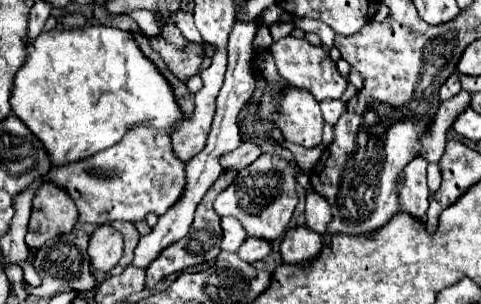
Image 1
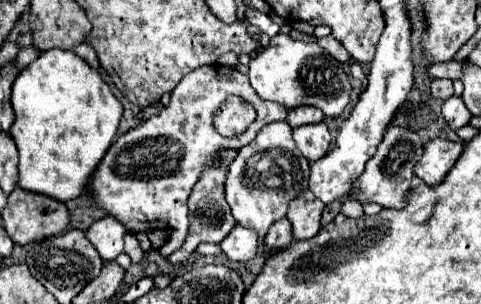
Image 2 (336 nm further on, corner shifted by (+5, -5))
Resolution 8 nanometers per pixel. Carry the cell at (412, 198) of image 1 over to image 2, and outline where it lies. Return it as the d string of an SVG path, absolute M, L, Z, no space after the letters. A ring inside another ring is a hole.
M401 1L399 5L387 9L383 17L385 17L385 29L377 43L375 59L371 61L367 89L361 95L359 103L353 107L351 115L339 127L335 147L325 157L311 163L309 189L323 203L331 203L353 189L353 183L365 171L367 161L375 155L379 143L383 141L389 121L393 119L395 111L399 109L399 105L405 101L407 93L413 87L413 57L411 57L413 55L413 47L411 47L413 25L407 13L407 3Z

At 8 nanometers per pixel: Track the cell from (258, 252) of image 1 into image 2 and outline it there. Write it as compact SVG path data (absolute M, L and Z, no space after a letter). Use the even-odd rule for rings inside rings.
M281 219L277 223L271 225L271 229L265 235L265 249L267 251L283 251L285 247L289 247L293 241L293 233L289 229L289 221Z

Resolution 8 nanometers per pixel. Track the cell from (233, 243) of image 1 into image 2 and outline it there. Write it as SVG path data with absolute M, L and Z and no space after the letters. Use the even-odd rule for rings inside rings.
M235 225L221 241L221 249L229 261L251 261L257 255L257 245L257 233L241 225Z

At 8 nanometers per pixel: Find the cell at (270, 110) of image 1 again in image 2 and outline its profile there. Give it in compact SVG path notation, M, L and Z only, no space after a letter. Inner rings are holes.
M325 123L315 125L301 125L293 129L293 139L297 143L297 149L313 163L319 157L323 157L331 145L331 135Z

